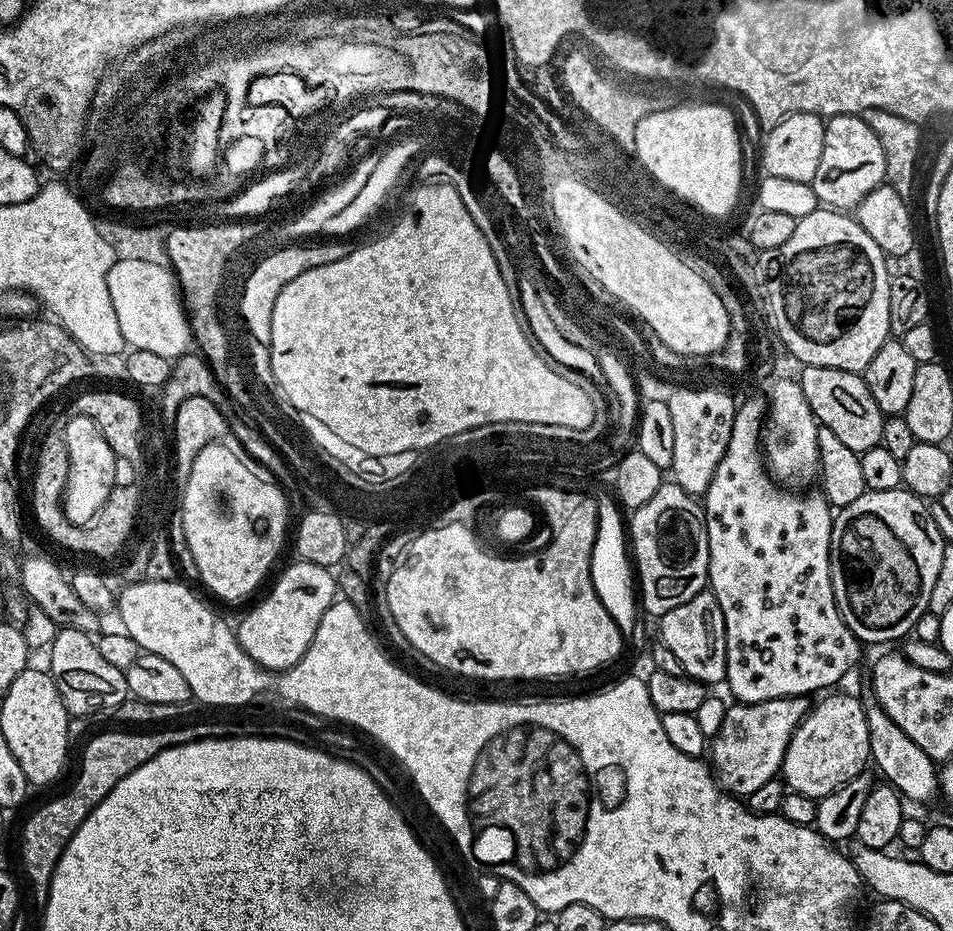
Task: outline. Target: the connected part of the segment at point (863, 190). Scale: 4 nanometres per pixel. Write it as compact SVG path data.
M863 115L854 116L830 116L827 117L824 126L824 145L822 146L822 158L818 158L818 170L814 173L811 186L821 205L833 210L852 210L866 198L875 188L885 183L886 154L882 154L882 142L878 142L878 134L870 130Z

